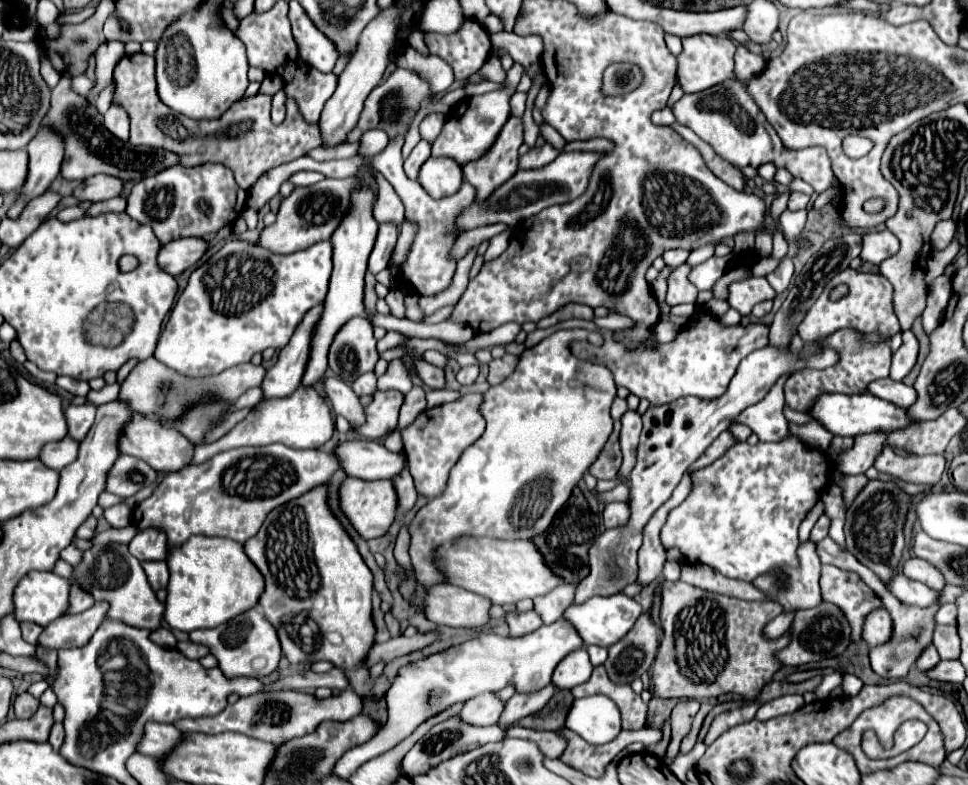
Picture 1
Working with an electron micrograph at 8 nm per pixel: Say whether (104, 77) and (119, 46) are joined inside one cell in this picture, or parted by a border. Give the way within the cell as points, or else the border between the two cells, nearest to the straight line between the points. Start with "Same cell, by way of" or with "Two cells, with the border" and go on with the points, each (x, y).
Same cell, by way of (106, 61)

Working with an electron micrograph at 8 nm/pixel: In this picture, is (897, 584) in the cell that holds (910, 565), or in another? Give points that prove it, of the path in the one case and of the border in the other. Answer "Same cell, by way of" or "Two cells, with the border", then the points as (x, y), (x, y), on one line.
Two cells, with the border (900, 570), (909, 579), (912, 579), (913, 581), (919, 583), (924, 583), (924, 586), (929, 587), (929, 589), (942, 593)

